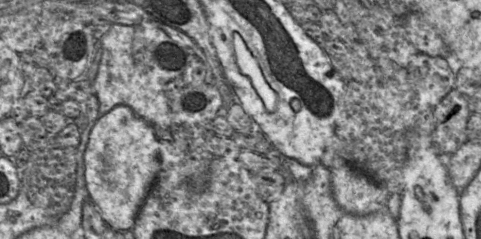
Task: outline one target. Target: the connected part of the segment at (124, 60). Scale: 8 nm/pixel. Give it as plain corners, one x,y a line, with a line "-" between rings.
112,24
102,38
102,58
93,81
94,94
99,100
100,116
118,105
125,105
152,127
159,126
161,129
170,130
170,101
162,90
149,88
145,75
136,65
132,53
134,32
135,26

